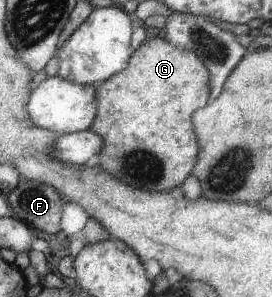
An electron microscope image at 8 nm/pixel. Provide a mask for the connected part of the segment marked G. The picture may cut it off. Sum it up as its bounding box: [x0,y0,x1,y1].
[89,34,210,192]

